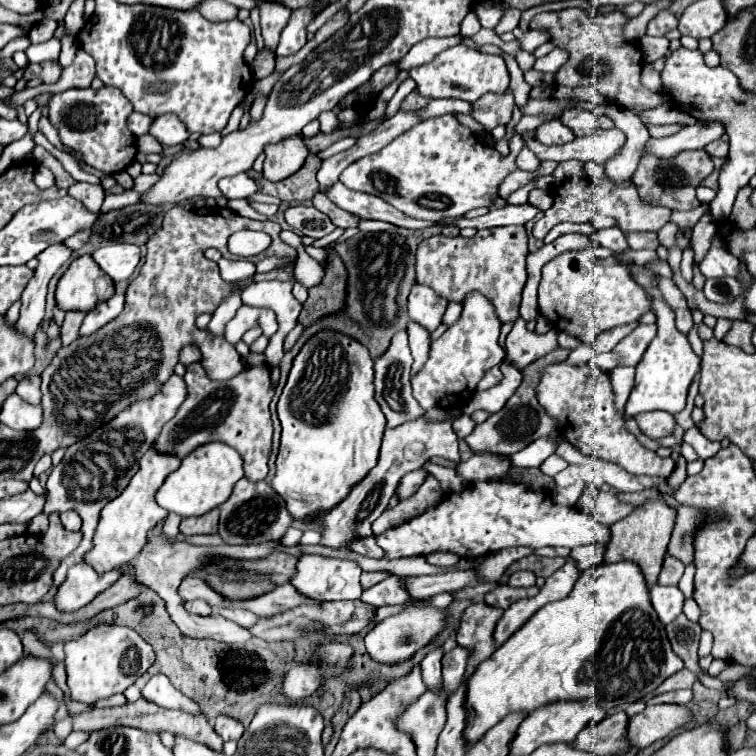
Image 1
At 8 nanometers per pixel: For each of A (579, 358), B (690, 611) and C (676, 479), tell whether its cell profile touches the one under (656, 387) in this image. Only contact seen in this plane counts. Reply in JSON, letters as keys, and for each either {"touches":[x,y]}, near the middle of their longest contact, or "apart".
{"A":"apart","B":"apart","C":"apart"}

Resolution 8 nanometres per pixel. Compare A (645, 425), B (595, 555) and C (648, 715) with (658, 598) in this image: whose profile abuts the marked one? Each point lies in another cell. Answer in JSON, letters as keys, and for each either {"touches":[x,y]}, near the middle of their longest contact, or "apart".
{"A":"apart","B":"apart","C":"apart"}

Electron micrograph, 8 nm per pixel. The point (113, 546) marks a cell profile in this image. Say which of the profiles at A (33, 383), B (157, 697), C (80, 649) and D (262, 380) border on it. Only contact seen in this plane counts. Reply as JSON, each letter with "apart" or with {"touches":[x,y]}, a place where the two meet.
{"A":"apart","B":"apart","C":"apart","D":{"touches":[165,454]}}

